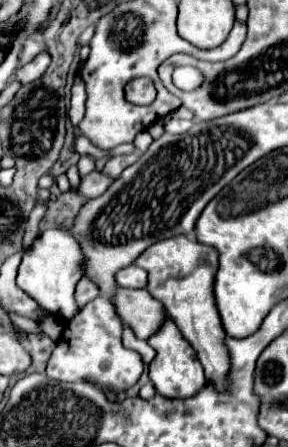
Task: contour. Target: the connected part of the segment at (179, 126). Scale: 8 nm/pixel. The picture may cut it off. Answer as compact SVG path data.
M170 119L170 121L164 125L164 129L166 129L166 133L174 133L174 135L178 135L178 133L186 133L192 125L194 125L192 121L184 121L184 119Z

